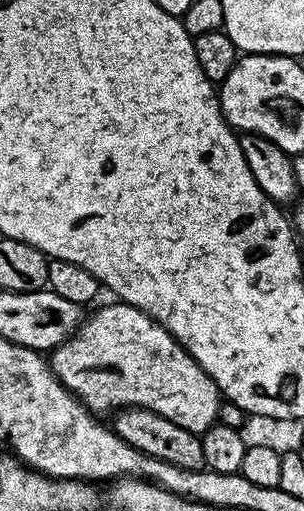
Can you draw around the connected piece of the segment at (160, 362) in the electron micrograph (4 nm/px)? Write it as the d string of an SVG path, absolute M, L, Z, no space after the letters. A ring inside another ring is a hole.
M128 303L97 306L76 334L51 352L52 372L89 411L115 413L126 407L150 409L174 425L201 436L221 418L218 385L162 325Z

